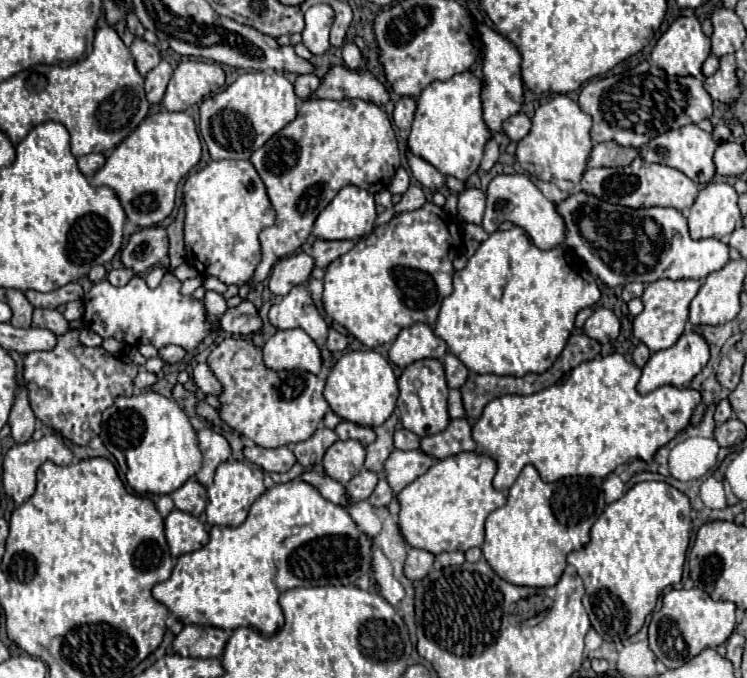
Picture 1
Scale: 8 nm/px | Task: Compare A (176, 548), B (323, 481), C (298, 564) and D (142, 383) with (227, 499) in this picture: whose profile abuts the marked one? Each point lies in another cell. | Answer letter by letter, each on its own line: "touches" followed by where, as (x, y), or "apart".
A: touches (205, 522)
B: apart
C: touches (243, 520)
D: apart

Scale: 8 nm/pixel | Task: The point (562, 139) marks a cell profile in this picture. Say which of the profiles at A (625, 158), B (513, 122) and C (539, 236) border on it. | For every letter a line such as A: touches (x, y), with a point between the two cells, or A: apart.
A: touches (588, 155)
B: touches (528, 131)
C: touches (528, 174)

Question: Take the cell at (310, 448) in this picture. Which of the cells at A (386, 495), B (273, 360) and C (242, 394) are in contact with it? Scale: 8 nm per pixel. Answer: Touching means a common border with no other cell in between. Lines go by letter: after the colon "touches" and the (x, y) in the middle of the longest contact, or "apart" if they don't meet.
A: apart
B: apart
C: touches (306, 438)

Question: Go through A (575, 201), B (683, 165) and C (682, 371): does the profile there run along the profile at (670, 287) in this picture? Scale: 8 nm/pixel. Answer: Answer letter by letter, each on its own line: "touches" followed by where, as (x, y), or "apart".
A: touches (673, 279)
B: apart
C: touches (671, 346)

